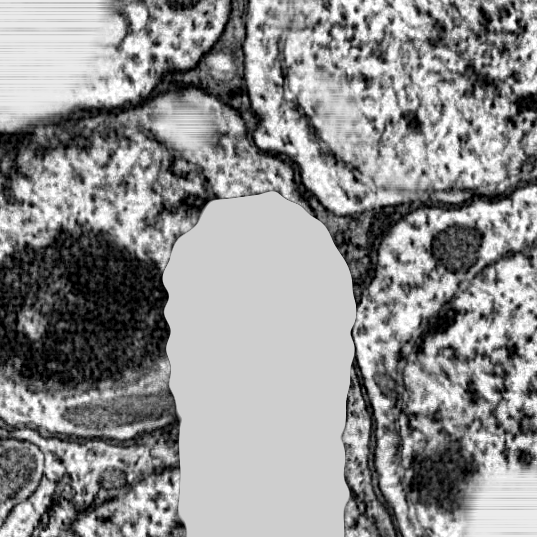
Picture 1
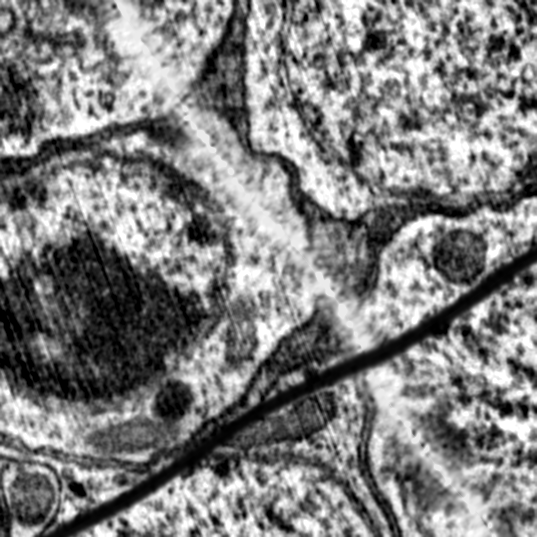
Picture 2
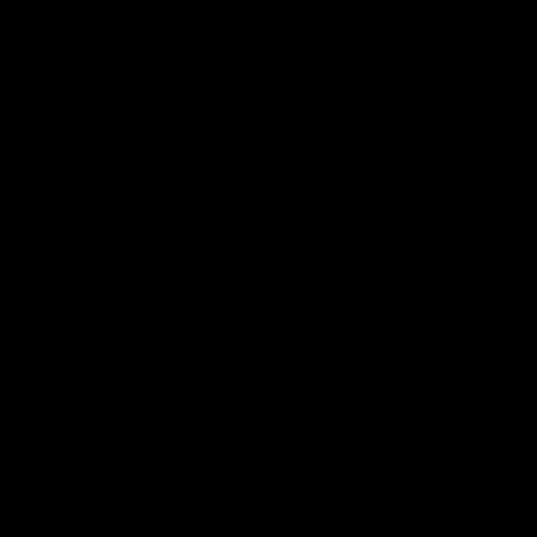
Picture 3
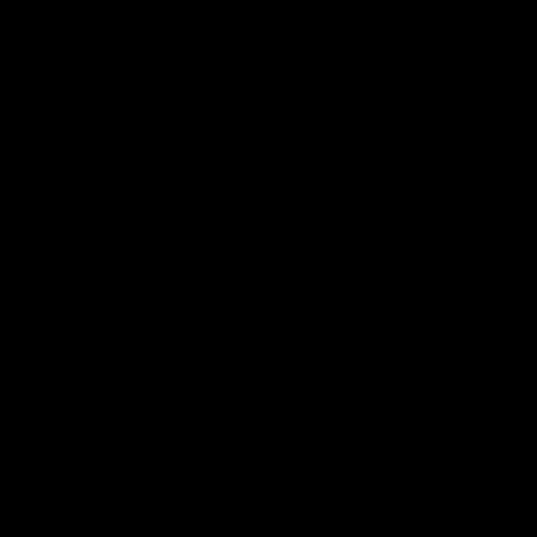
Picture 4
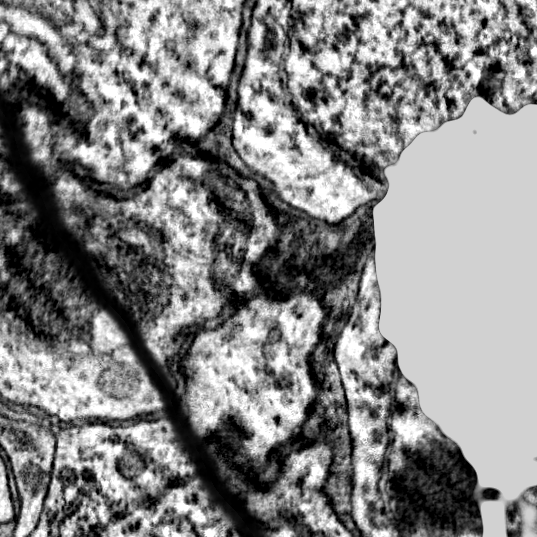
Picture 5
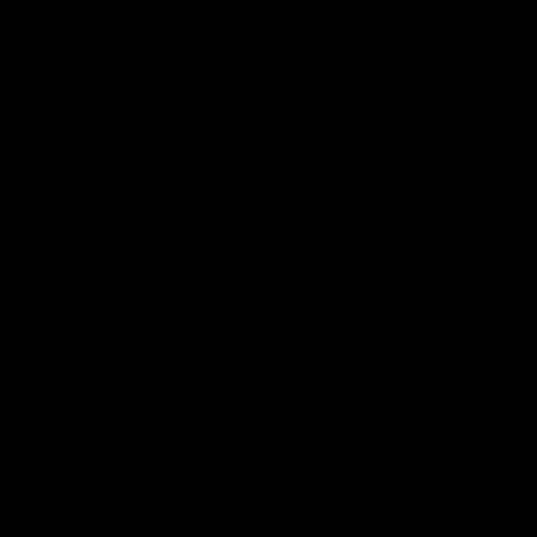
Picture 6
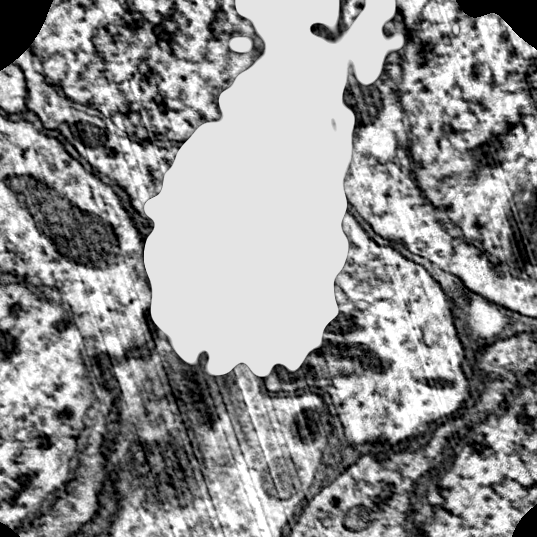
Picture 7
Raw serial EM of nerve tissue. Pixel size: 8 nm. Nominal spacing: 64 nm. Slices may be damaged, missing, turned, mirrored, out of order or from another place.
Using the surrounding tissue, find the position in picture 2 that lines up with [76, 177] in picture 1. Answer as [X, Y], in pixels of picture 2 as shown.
[87, 194]

